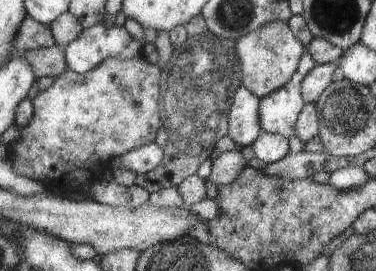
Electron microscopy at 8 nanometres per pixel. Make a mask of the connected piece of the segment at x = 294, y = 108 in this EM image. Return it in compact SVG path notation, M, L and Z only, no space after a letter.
M306 47L299 67L291 75L290 81L266 97L260 98L259 118L263 132L280 134L285 138L295 134L299 115L306 105L303 99L303 79L311 73L316 64Z

